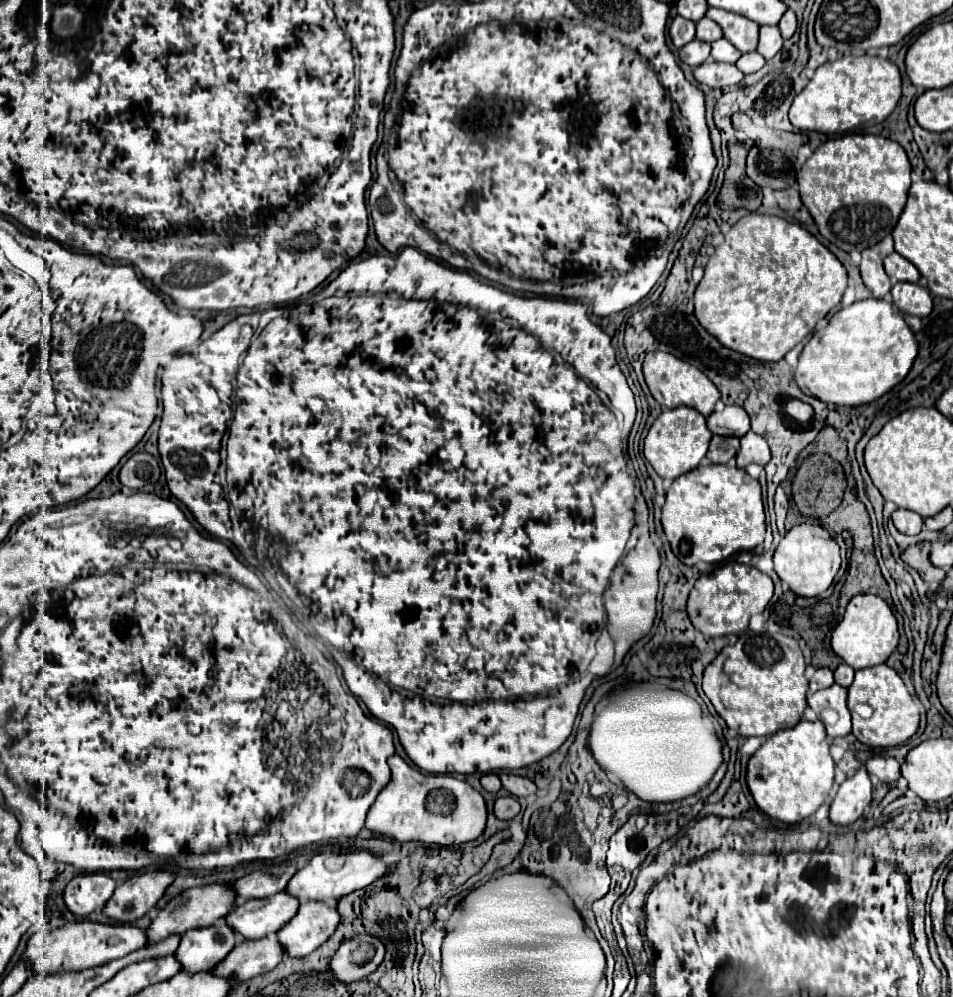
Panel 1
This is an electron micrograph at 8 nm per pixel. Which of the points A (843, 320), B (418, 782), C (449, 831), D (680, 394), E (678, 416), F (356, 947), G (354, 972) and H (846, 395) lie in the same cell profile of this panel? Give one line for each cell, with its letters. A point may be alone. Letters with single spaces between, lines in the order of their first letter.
A H
B C
D
E
F G

